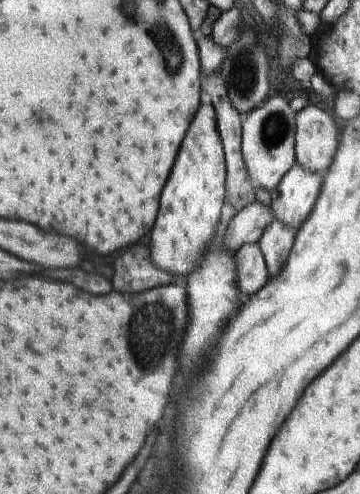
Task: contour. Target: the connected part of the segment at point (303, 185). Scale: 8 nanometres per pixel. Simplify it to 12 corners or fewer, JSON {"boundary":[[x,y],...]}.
{"boundary":[[294,163],[271,192],[275,218],[297,231],[322,176]]}

